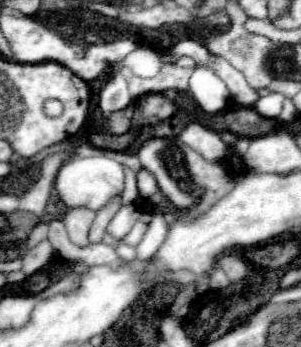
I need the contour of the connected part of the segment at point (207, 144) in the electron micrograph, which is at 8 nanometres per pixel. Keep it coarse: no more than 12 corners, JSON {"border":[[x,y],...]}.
{"border":[[190,122],[178,134],[210,162],[228,154],[218,132]]}

